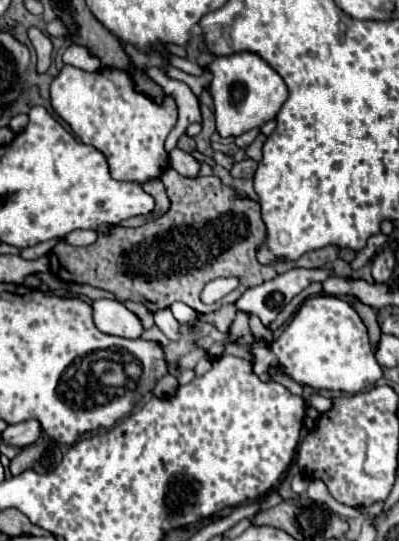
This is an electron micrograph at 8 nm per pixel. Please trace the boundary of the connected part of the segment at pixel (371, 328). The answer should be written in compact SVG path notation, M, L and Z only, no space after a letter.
M343 297L343 299L347 299L353 305L353 309L359 313L359 317L363 319L363 323L365 323L365 327L369 331L371 347L377 349L377 343L379 343L379 337L381 337L381 329L379 329L379 323L377 323L377 311L363 305L363 303L359 303L355 297Z

